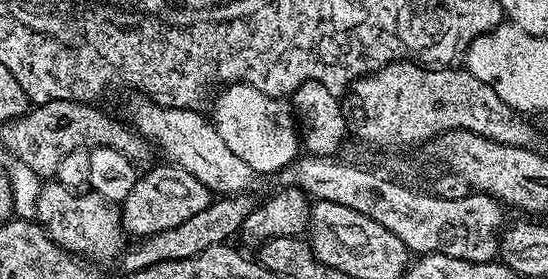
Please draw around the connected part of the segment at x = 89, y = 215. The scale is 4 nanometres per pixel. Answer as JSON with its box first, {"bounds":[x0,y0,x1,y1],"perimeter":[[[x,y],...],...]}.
{"bounds":[35,180,127,262],"perimeter":[[[56,180],[46,181],[36,202],[35,216],[57,245],[93,262],[117,258],[127,242],[120,205],[92,190],[76,192]]]}

